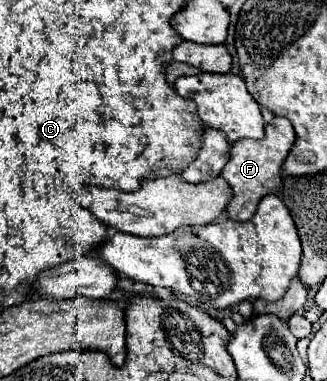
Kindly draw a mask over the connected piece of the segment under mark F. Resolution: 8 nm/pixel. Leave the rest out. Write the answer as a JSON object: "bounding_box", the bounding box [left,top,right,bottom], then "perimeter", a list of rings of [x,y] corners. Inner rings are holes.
{"bounding_box":[221,116,295,222],"perimeter":[[[275,116],[271,124],[265,126],[265,138],[261,140],[237,140],[231,146],[231,158],[221,170],[221,176],[229,182],[233,198],[227,204],[227,214],[231,220],[247,222],[253,218],[257,204],[263,196],[281,190],[281,166],[295,142],[295,130],[287,118]]]}

